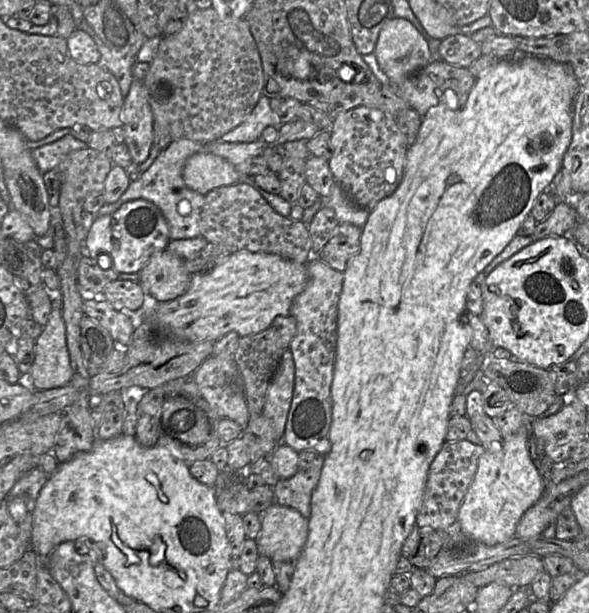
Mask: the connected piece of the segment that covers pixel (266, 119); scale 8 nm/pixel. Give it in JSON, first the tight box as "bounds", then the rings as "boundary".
{"bounds":[218,95,282,142],"boundary":[[[262,95],[247,118],[218,140],[224,142],[255,142],[261,139],[263,130],[268,126],[280,128],[282,123],[270,107],[270,98]]]}

